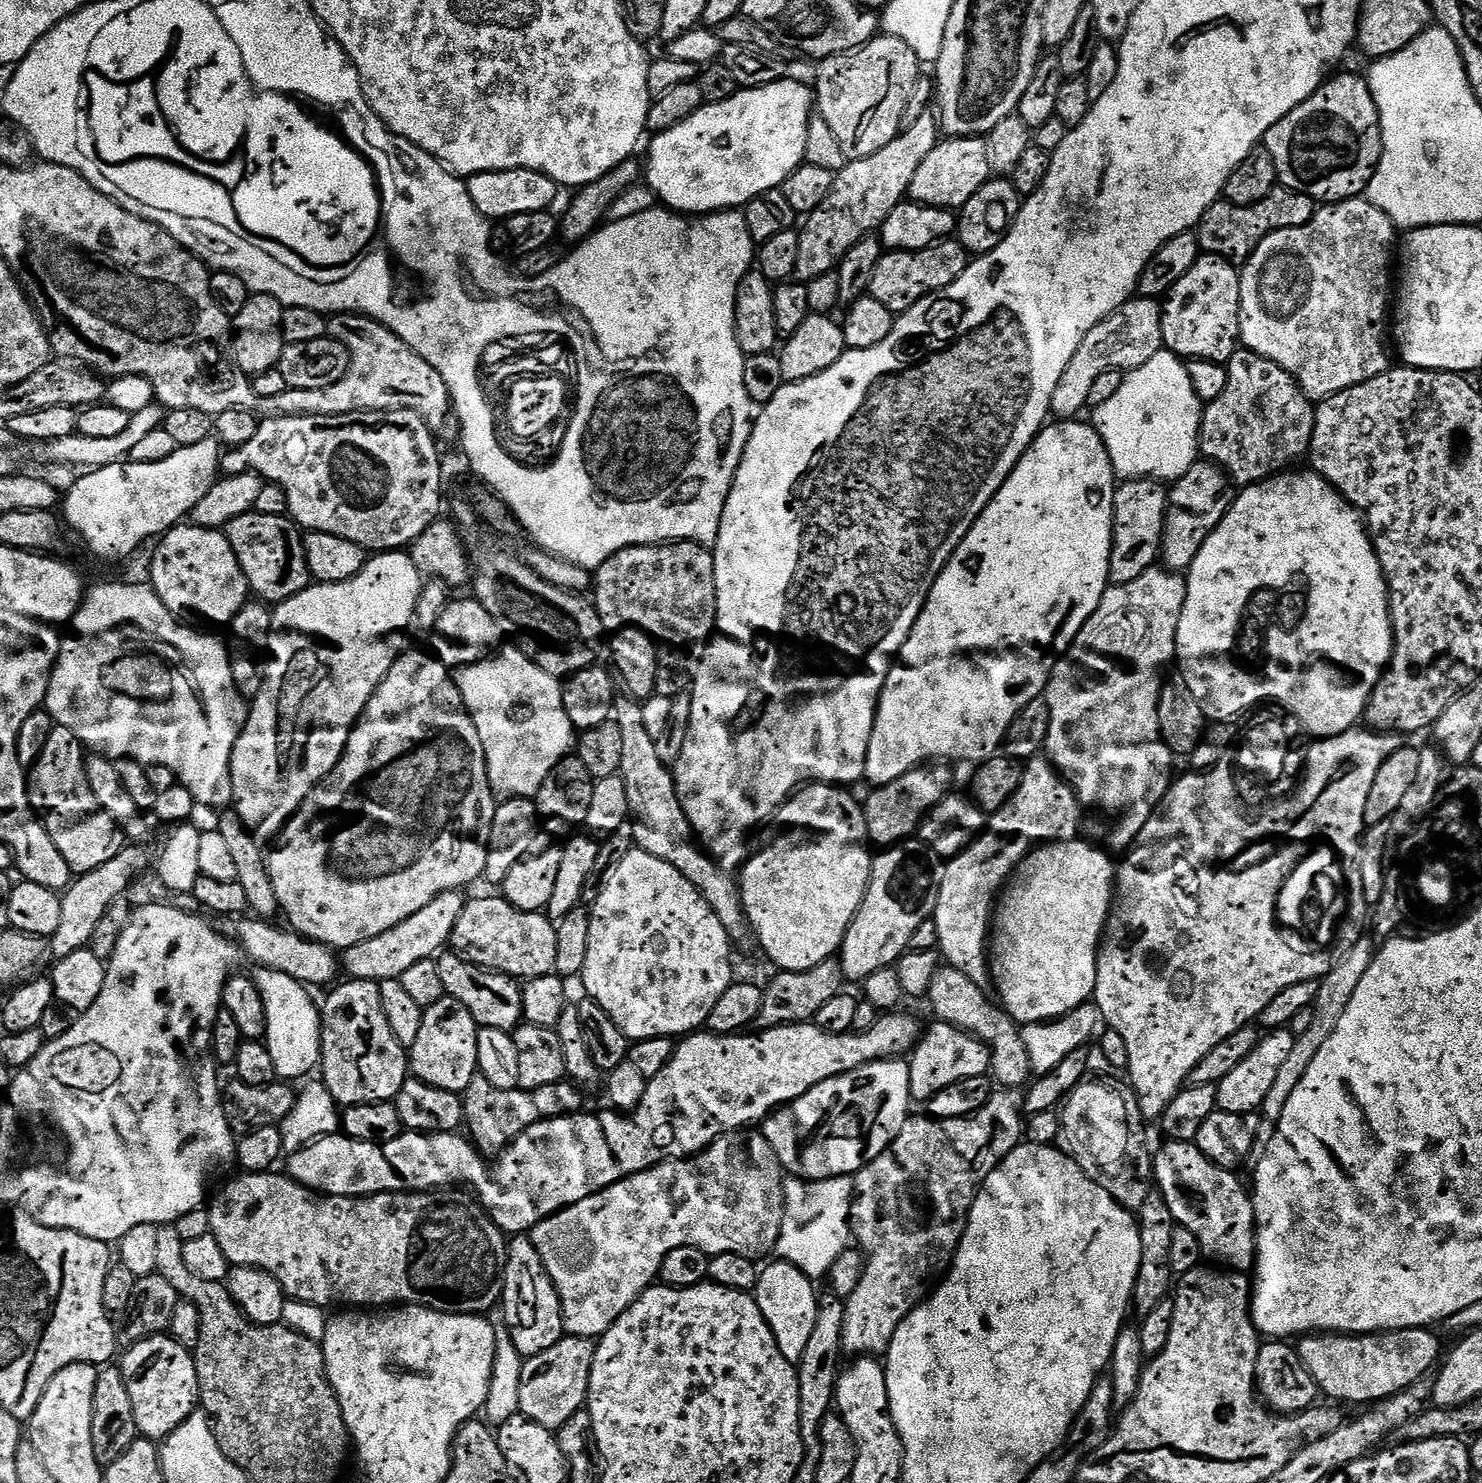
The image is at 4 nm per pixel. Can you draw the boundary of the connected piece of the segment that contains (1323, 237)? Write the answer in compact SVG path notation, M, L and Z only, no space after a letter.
M1366 198L1339 200L1336 204L1317 207L1314 218L1306 226L1270 234L1239 269L1239 343L1249 352L1278 362L1313 402L1329 400L1342 390L1378 378L1390 367L1384 327L1390 324L1388 283L1391 280L1393 283L1394 276L1388 271L1394 268L1397 240L1396 225Z

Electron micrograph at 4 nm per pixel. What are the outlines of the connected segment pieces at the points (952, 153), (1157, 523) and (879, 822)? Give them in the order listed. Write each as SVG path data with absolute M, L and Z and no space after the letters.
M953 136L941 139L926 154L922 166L910 181L907 199L914 204L925 204L931 208L959 210L964 207L987 180L993 179L994 173L990 166L988 142L984 136Z
M1124 480L1117 483L1112 507L1112 553L1108 578L1112 584L1134 582L1138 574L1157 563L1164 515L1168 509L1168 488L1155 480Z
M936 762L931 766L910 770L905 776L889 784L873 787L870 802L862 805L869 841L873 845L896 846L915 837L926 813L949 795L952 772L948 768L951 767L947 763Z

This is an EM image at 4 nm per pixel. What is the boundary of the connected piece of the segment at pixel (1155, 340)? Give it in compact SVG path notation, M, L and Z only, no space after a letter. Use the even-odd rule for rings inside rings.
M1133 298L1128 300L1114 314L1110 314L1094 330L1082 338L1082 346L1074 350L1074 358L1070 358L1070 366L1062 370L1062 378L1058 378L1058 386L1054 389L1054 398L1052 399L1051 415L1057 421L1070 420L1081 415L1080 411L1088 408L1088 399L1090 390L1094 387L1094 378L1111 368L1118 368L1121 372L1127 374L1132 369L1150 362L1154 354L1158 354L1164 348L1164 339L1162 338L1162 304L1156 298Z

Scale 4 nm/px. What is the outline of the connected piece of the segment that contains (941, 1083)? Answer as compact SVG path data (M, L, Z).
M939 1022L933 1025L929 1032L927 1029L921 1035L908 1060L910 1094L916 1102L926 1102L938 1094L938 1090L946 1090L946 1086L954 1086L954 1082L962 1082L962 1078L988 1076L992 1063L988 1047L969 1032Z

